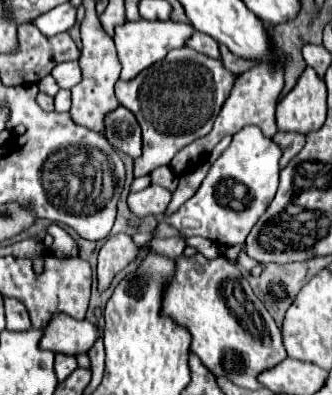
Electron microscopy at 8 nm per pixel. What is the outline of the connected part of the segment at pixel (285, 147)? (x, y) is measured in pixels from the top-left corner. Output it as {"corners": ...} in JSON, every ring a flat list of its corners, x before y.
{"corners":[[277,132,275,136,273,136,273,142,283,150,283,156,281,156,281,162,279,162,279,166,281,168,285,168,287,164,289,164,289,160,295,156,295,154,299,154,299,150,303,148,303,144,305,144,305,136,303,134,293,134,293,132]]}

